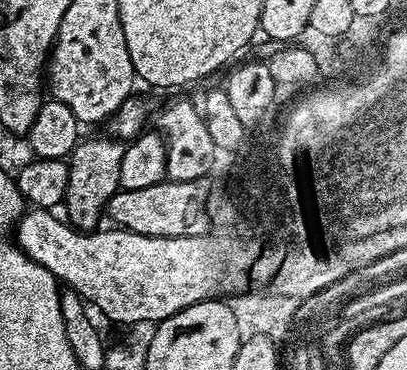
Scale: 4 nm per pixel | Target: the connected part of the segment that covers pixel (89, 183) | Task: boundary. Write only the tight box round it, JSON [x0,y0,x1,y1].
[63,136,126,232]

